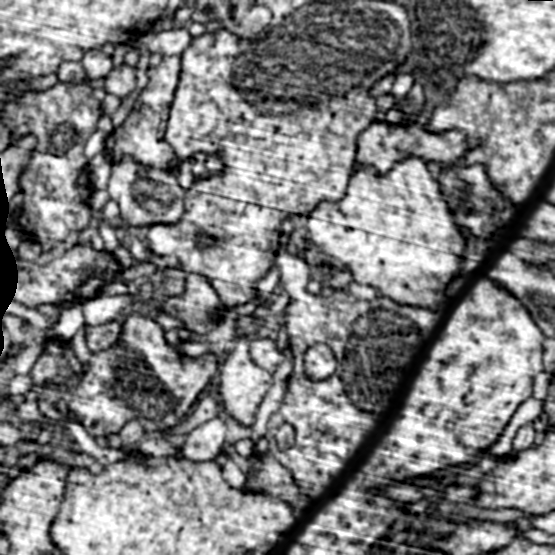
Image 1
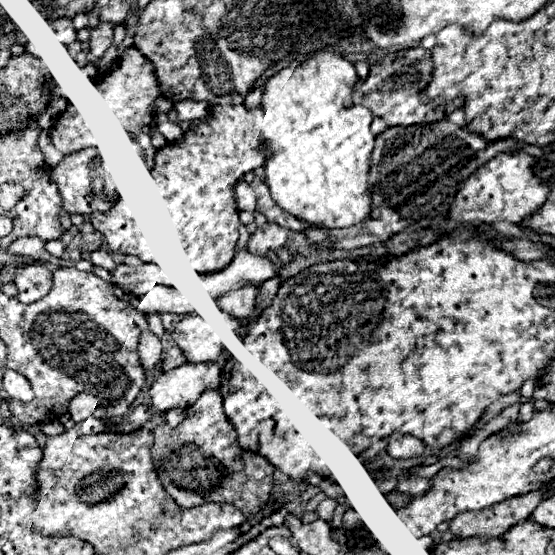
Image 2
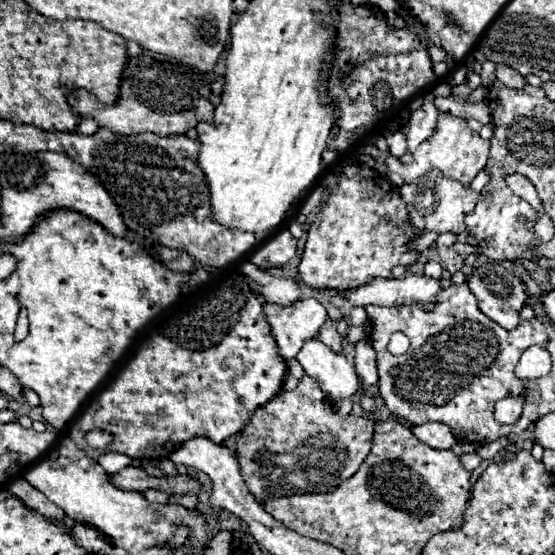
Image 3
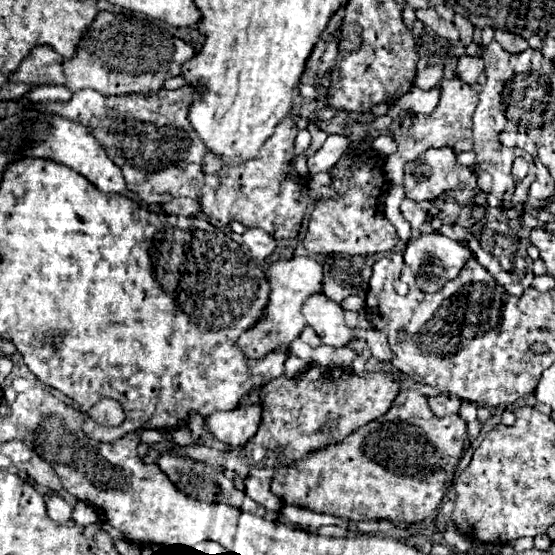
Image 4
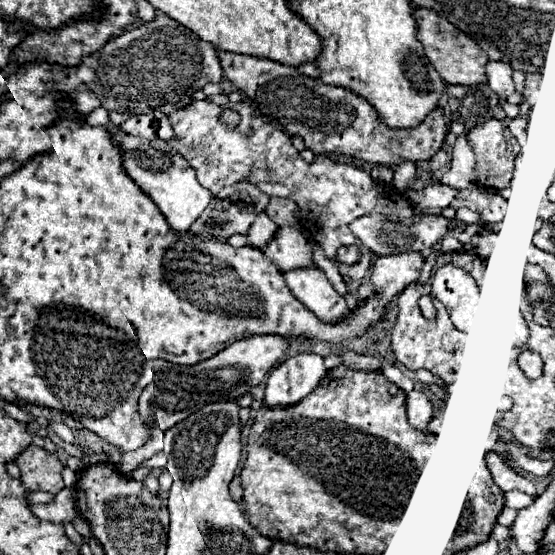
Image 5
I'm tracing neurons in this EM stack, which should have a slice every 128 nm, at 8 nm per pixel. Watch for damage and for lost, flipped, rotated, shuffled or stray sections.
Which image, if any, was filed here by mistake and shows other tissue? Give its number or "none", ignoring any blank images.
none

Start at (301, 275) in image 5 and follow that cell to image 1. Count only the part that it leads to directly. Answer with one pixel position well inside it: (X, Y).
(204, 444)

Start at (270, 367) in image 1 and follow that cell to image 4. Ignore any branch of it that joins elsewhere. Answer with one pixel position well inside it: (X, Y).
(263, 245)

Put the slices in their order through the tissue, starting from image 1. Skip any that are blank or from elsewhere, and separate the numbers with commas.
1, 2, 3, 4, 5

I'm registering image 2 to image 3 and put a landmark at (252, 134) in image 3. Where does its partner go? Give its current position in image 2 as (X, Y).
(320, 111)

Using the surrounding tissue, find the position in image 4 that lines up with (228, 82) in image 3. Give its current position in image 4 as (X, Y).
(202, 34)

